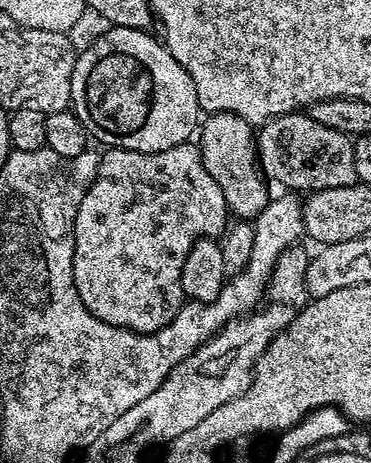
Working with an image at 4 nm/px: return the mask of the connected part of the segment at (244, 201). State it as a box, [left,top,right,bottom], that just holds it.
[197,112,271,221]

